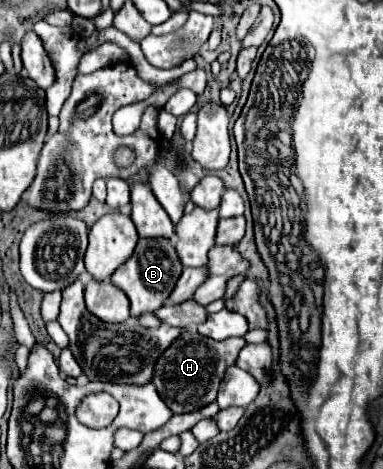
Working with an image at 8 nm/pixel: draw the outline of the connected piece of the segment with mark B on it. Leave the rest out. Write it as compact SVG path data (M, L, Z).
M142 238L138 240L138 246L128 262L116 270L112 276L112 284L118 286L130 300L130 312L134 318L138 318L144 312L154 312L164 306L168 296L172 294L178 278L182 274L182 264L176 256L174 244L166 238Z

